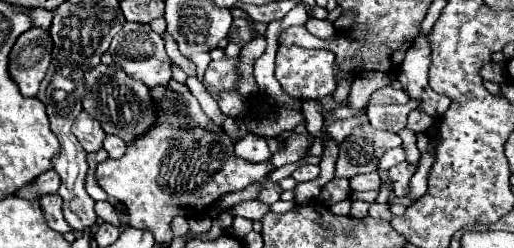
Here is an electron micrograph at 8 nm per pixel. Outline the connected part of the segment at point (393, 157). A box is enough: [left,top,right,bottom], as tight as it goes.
[377,147,405,171]

